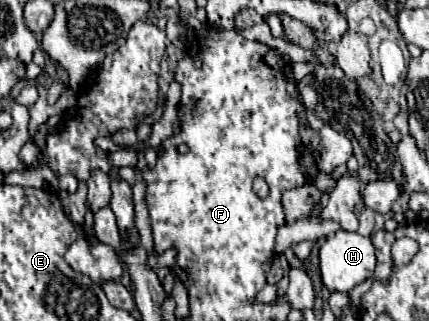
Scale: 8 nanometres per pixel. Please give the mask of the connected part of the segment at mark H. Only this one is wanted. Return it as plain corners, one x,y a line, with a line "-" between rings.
340,229
332,237
328,237
320,247
322,281
330,291
350,291
354,285
370,279
374,275
374,267
376,267
374,245
370,237
364,237
360,233
350,233

